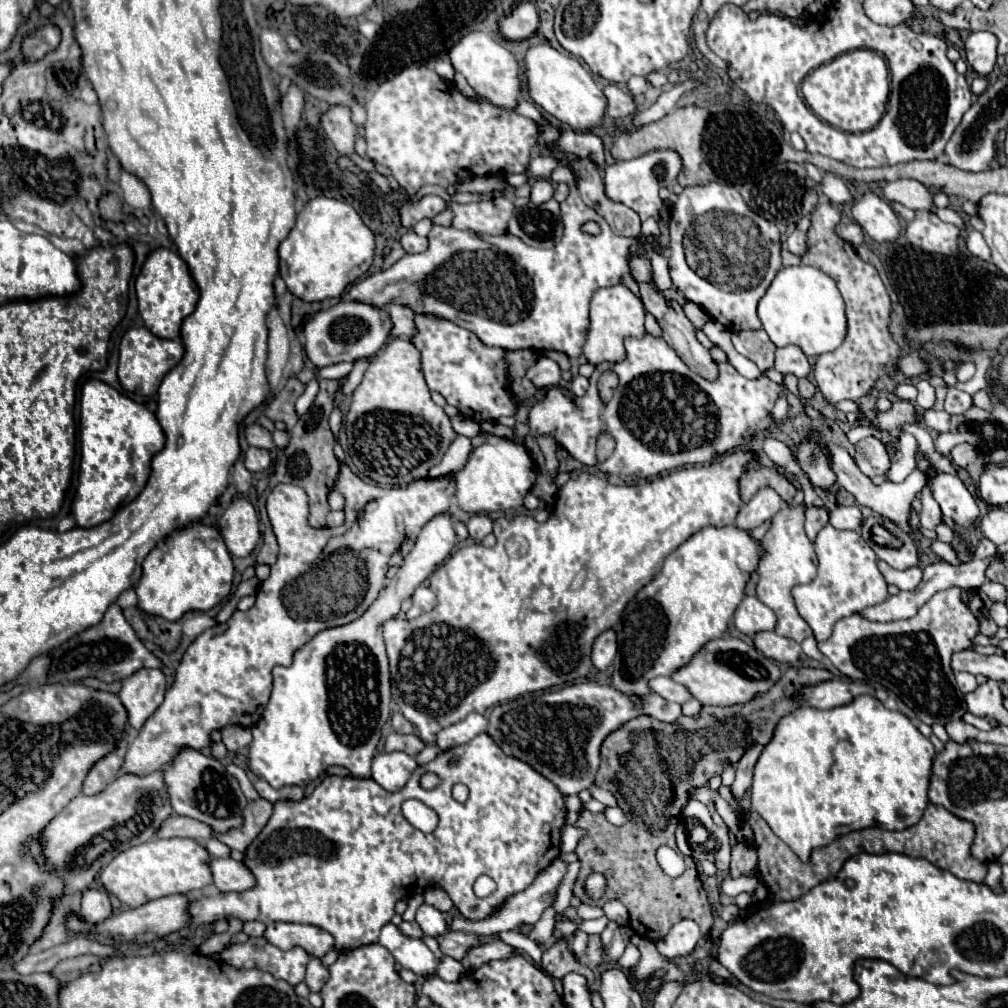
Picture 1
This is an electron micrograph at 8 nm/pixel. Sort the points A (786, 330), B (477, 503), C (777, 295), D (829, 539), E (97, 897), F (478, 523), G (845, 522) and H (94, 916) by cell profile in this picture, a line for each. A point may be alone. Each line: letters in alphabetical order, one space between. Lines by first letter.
A C
B
D
E H
F
G

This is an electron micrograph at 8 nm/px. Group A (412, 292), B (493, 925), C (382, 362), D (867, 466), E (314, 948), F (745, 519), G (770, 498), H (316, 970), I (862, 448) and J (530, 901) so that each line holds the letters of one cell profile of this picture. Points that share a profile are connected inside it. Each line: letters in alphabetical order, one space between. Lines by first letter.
A
B J
C
D I
E
F G
H

